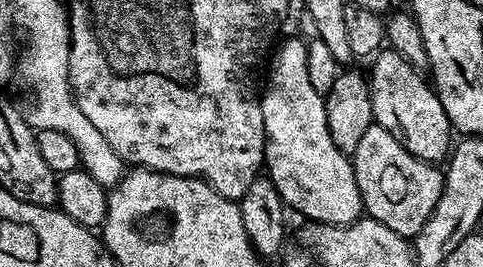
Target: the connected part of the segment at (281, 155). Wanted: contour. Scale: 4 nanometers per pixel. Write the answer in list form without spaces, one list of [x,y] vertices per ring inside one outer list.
[[[297,37],[283,41],[276,46],[272,54],[261,95],[265,128],[264,168],[267,170],[269,180],[279,191],[281,200],[292,212],[294,209],[295,212],[310,217],[308,220],[318,225],[349,225],[358,220],[363,213],[361,192],[355,183],[353,162],[346,153],[339,151],[339,147],[335,147],[335,143],[331,143],[331,131],[327,131],[325,99],[323,94],[315,91],[315,87],[311,87],[311,78],[307,71],[308,44],[304,40],[301,42]]]

